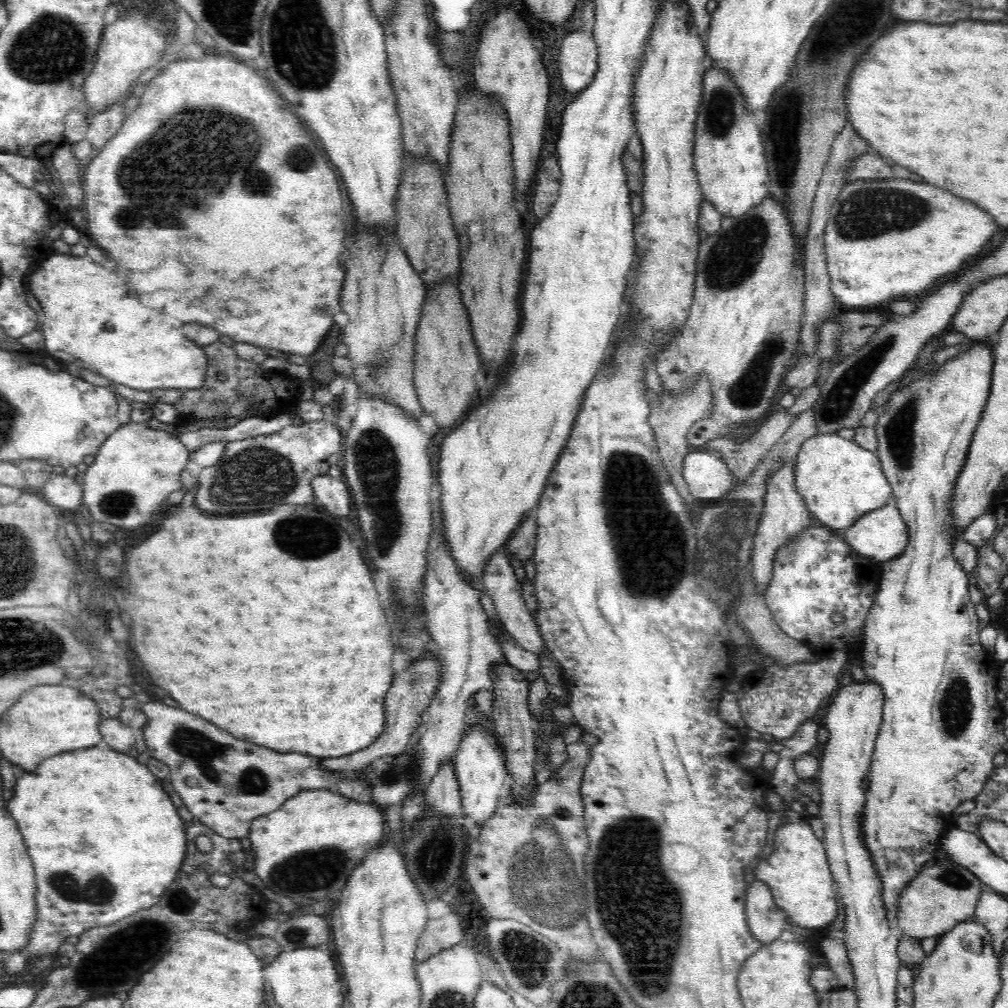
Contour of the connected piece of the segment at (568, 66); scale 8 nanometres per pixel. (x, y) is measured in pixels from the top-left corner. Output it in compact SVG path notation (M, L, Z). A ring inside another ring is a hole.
M572 32L561 42L558 59L560 80L566 90L582 92L595 79L598 47L592 34Z

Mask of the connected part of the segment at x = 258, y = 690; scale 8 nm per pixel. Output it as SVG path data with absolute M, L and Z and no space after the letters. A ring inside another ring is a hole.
M292 505L292 506L278 506L276 510L270 510L270 512L254 512L254 514L248 514L248 516L210 516L210 514L204 514L200 512L198 508L184 508L180 507L180 510L176 510L172 516L169 514L164 518L162 526L159 526L156 534L150 535L140 544L127 552L128 560L125 561L126 573L128 574L128 582L124 582L123 586L126 588L126 596L122 600L118 600L118 607L124 616L124 612L128 612L128 616L132 618L132 640L134 640L134 650L140 658L140 662L144 664L148 676L152 678L152 682L166 690L178 704L180 708L188 710L188 712L194 712L206 720L210 720L212 724L228 730L230 734L234 734L236 738L242 738L242 740L248 740L252 744L260 744L260 746L266 746L266 748L272 748L272 750L278 750L278 752L302 752L302 754L314 754L314 756L320 756L320 758L336 758L336 756L344 756L350 754L350 752L358 752L362 748L368 748L368 744L372 744L385 727L384 716L384 696L388 692L388 688L392 686L392 680L396 672L392 668L392 656L394 656L394 642L395 637L390 636L390 624L388 624L388 618L384 614L384 608L380 604L380 598L378 598L378 592L376 592L376 586L372 584L372 574L370 574L370 568L366 566L362 554L358 548L352 546L352 538L340 528L340 526L334 526L332 524L332 516L328 516L326 512L318 512L314 506L306 505Z

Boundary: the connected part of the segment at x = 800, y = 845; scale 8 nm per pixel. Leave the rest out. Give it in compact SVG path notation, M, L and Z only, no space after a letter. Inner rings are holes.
M805 819L794 824L784 823L773 836L773 852L755 863L749 878L769 886L775 903L786 912L791 924L825 930L838 914L838 902L832 891L832 873L823 844Z

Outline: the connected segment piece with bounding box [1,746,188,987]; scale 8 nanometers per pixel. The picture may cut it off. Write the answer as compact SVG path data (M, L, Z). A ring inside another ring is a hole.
M96 746L92 748L82 748L82 750L70 750L68 754L64 752L50 756L40 764L40 768L34 774L24 774L16 788L14 788L14 798L8 802L8 812L12 814L12 818L18 822L18 828L24 836L24 843L28 848L28 855L32 859L35 869L36 890L36 920L32 926L32 934L30 934L30 942L22 951L13 951L6 953L8 960L4 963L4 976L1 984L6 987L10 984L10 978L14 974L21 972L30 959L30 955L54 955L57 953L60 945L65 943L68 936L80 936L82 932L86 932L88 928L96 928L96 926L108 926L114 924L118 920L128 920L128 916L134 916L136 912L143 912L143 908L150 908L154 904L160 902L160 896L164 896L164 892L170 886L177 884L180 867L184 858L186 858L186 850L188 846L188 838L186 837L186 824L180 818L179 810L172 803L172 792L165 790L162 779L154 776L146 765L138 763L134 757L130 757L123 752L116 752L111 748L101 750Z

